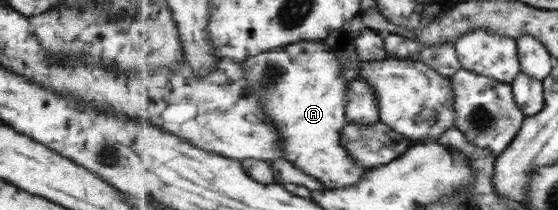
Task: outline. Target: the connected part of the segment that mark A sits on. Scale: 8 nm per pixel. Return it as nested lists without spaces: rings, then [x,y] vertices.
[[[319,41],[297,42],[243,62],[247,82],[255,94],[262,95],[262,108],[278,126],[285,159],[331,190],[358,184],[368,171],[351,158],[341,141],[342,129],[349,123],[346,105],[350,99],[350,83],[342,65],[337,53]]]

